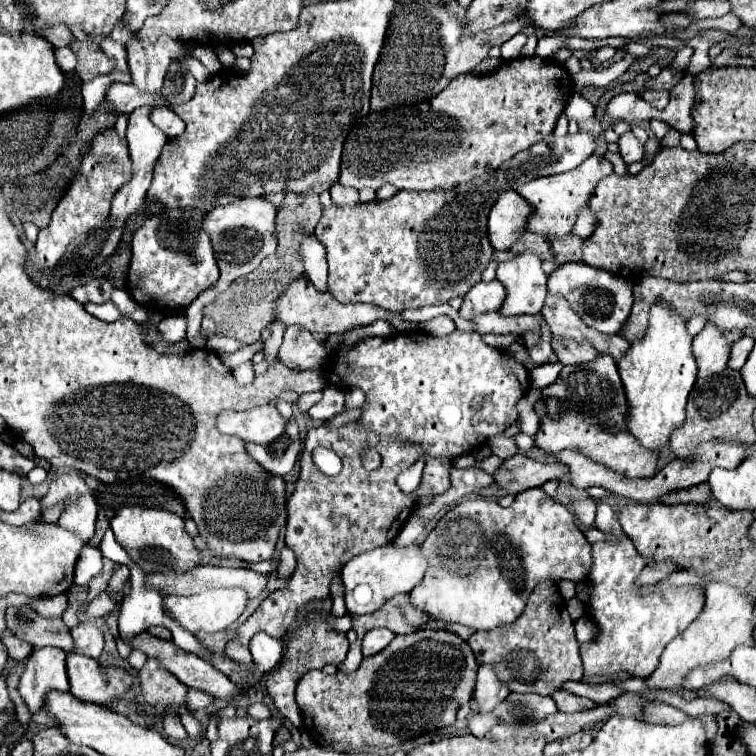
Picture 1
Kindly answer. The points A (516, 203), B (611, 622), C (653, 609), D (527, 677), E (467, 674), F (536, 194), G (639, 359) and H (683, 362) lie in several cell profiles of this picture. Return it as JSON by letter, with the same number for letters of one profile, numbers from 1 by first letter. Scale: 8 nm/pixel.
{"A":1,"B":2,"C":2,"D":3,"E":4,"F":5,"G":6,"H":6}

